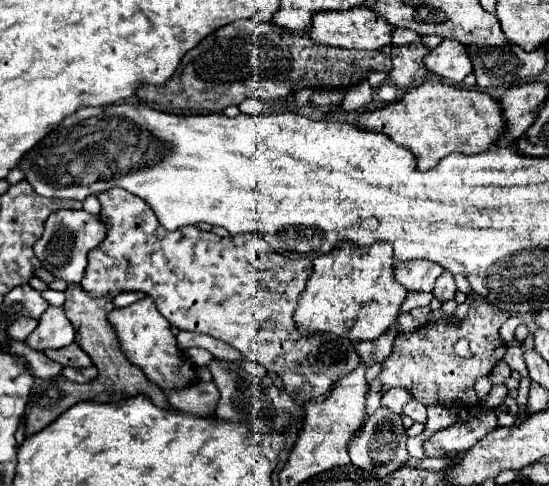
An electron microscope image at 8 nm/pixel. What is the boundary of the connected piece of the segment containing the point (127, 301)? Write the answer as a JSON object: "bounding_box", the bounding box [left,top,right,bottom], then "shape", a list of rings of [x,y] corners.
{"bounding_box":[114,292,146,307],"shape":[[[124,292],[118,294],[114,298],[114,303],[116,307],[125,307],[129,306],[130,304],[134,303],[139,299],[143,299],[146,295],[142,292]]]}

